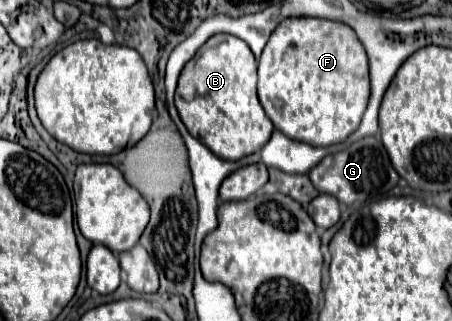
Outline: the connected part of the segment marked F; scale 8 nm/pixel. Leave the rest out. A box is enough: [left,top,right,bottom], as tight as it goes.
[258,17,368,147]

